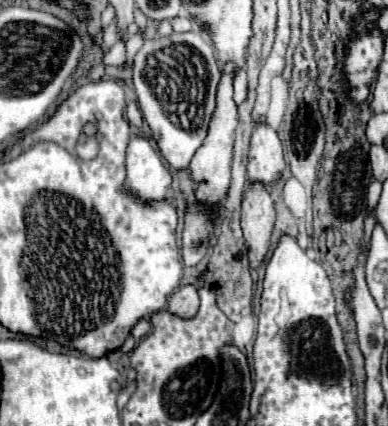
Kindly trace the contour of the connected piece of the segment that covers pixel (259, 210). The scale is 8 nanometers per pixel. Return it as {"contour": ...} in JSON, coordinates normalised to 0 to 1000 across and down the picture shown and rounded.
{"contour":[[[637,432],[637,451],[626,465],[626,502],[621,502],[621,535],[631,549],[631,573],[642,587],[642,620],[647,629],[668,629],[693,592],[693,563],[698,563],[698,545],[709,531],[709,488],[704,488],[704,469],[693,446],[673,446],[673,437],[642,437]]]}

